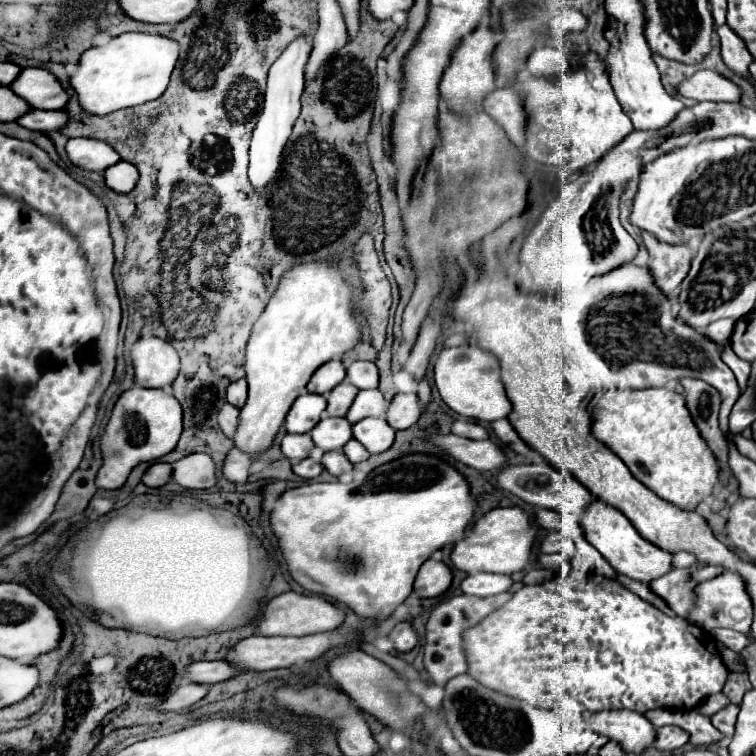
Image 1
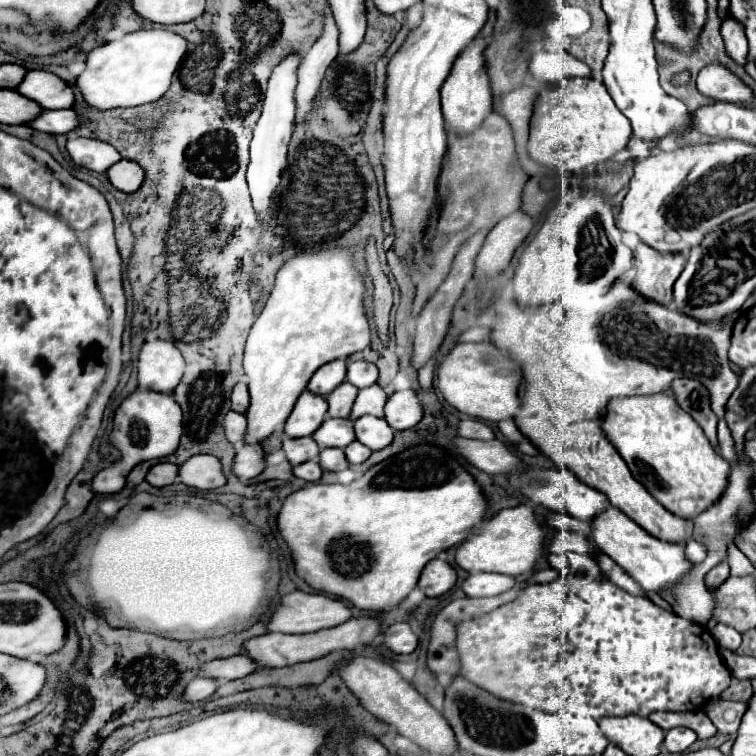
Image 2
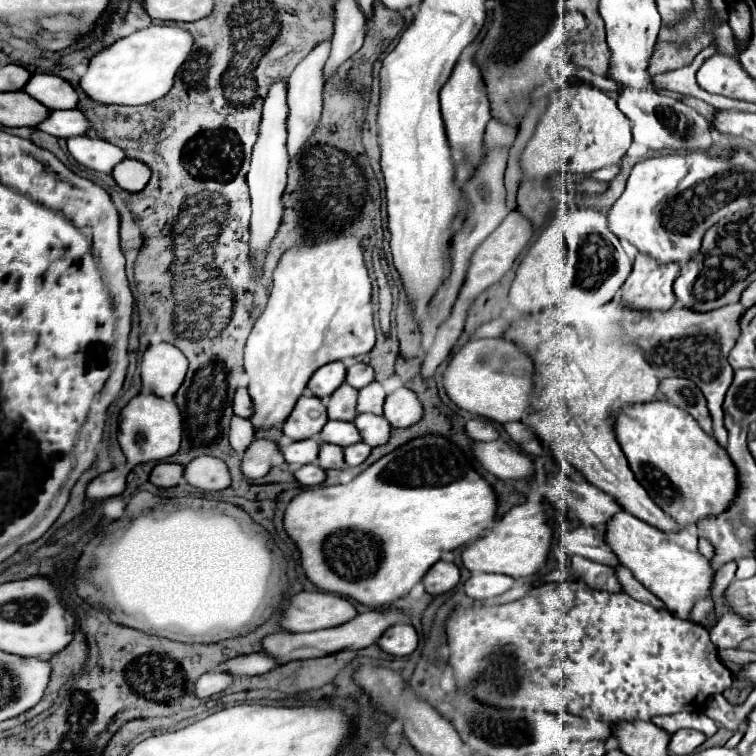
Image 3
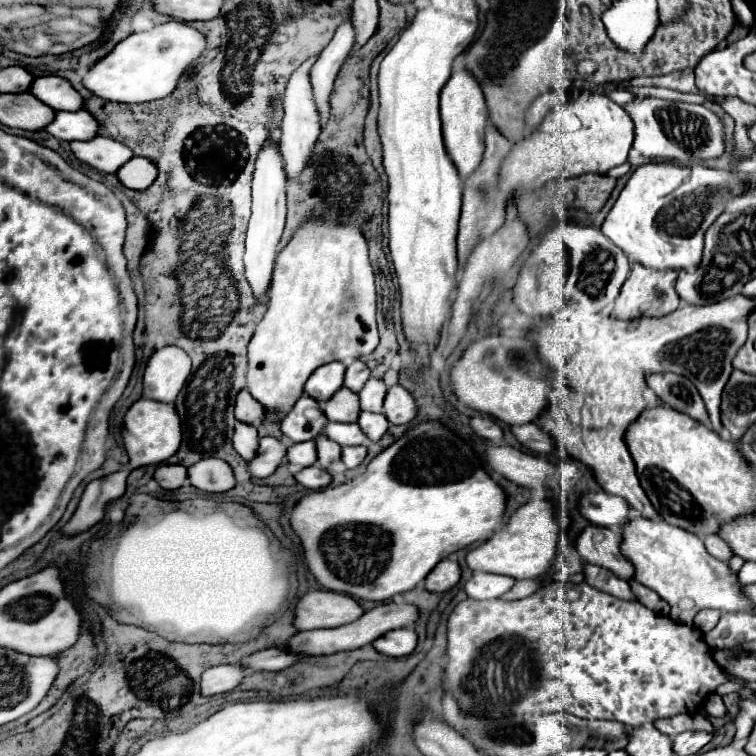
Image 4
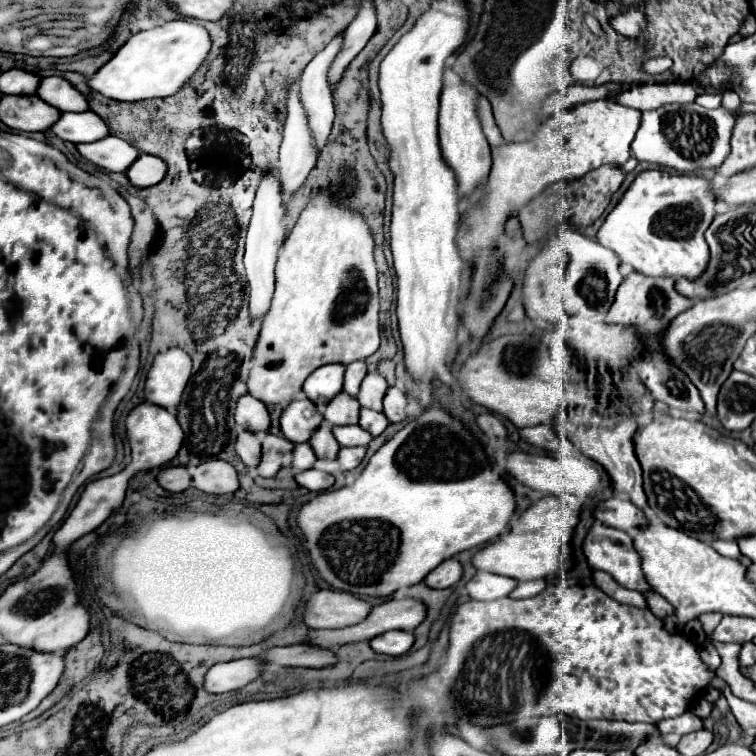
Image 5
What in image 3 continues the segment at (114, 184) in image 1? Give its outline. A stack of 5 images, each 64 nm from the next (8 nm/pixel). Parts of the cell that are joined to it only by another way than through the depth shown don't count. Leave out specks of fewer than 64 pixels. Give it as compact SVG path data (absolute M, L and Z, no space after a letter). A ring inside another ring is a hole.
M126 158L126 160L122 160L122 164L116 164L116 168L112 170L112 178L126 192L140 192L148 184L150 170L148 170L148 166L144 168L144 164L140 160Z

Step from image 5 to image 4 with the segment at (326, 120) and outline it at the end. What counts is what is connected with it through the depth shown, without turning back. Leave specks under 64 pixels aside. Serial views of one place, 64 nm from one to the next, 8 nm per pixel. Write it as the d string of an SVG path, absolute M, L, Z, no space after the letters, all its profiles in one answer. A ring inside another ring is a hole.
M348 14L344 18L344 22L336 28L334 38L330 40L330 44L322 50L320 60L314 64L310 78L312 78L312 86L314 86L314 98L318 102L318 110L320 110L320 124L326 124L328 120L328 98L336 80L336 74L340 70L340 66L346 62L346 58L350 56L352 48L354 48L356 36L352 30L352 14Z

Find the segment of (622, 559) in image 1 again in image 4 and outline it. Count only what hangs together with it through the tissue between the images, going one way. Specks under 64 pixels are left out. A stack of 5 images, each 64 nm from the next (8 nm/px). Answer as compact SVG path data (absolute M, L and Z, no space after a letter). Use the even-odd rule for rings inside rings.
M636 516L622 526L620 550L634 566L634 580L664 598L670 604L670 618L676 622L692 626L694 616L704 608L716 608L722 612L752 610L748 598L740 592L738 576L730 572L728 562L712 558L702 540L690 532Z

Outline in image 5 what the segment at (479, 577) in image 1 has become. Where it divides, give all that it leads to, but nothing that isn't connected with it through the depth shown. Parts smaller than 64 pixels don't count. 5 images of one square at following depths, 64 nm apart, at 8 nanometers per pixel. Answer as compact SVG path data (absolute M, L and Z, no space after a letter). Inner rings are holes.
M477 570L476 576L466 584L466 592L472 600L498 600L508 596L516 584L518 582L512 578Z

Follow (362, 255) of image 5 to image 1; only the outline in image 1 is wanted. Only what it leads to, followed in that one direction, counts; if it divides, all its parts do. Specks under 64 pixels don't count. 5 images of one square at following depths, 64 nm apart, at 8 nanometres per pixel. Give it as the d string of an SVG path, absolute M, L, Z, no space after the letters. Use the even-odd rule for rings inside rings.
M308 262L308 264L296 264L290 272L286 272L280 280L278 290L274 292L272 300L268 302L264 314L254 324L252 336L248 340L246 348L246 380L248 380L248 400L244 408L240 408L238 416L238 428L232 436L232 442L238 450L246 454L260 454L266 452L280 426L284 424L284 418L294 404L294 400L300 396L300 392L306 388L308 380L320 368L324 362L342 358L344 352L354 348L360 342L360 324L352 316L352 286L344 280L340 270L334 266L328 266L324 262Z

